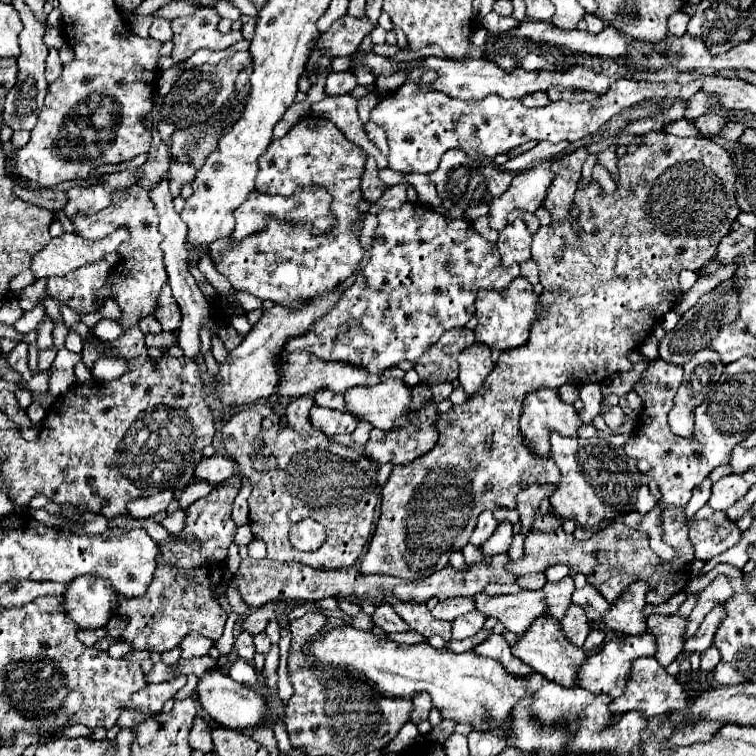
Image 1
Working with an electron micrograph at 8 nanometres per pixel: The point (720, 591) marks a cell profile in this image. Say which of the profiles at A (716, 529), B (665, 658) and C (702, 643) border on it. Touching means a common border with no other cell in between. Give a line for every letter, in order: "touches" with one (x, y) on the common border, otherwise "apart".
A: apart
B: touches (686, 628)
C: touches (703, 619)

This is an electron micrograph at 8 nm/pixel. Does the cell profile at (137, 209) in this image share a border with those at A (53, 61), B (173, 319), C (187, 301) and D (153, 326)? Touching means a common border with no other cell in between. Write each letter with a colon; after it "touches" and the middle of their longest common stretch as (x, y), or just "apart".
A: apart
B: touches (158, 297)
C: touches (161, 234)
D: touches (143, 316)

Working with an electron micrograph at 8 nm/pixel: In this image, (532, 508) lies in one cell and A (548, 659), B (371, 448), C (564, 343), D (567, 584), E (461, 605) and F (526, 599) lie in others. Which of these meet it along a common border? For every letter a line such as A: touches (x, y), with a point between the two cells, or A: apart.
A: apart
B: apart
C: touches (528, 486)
D: apart
E: apart
F: apart

